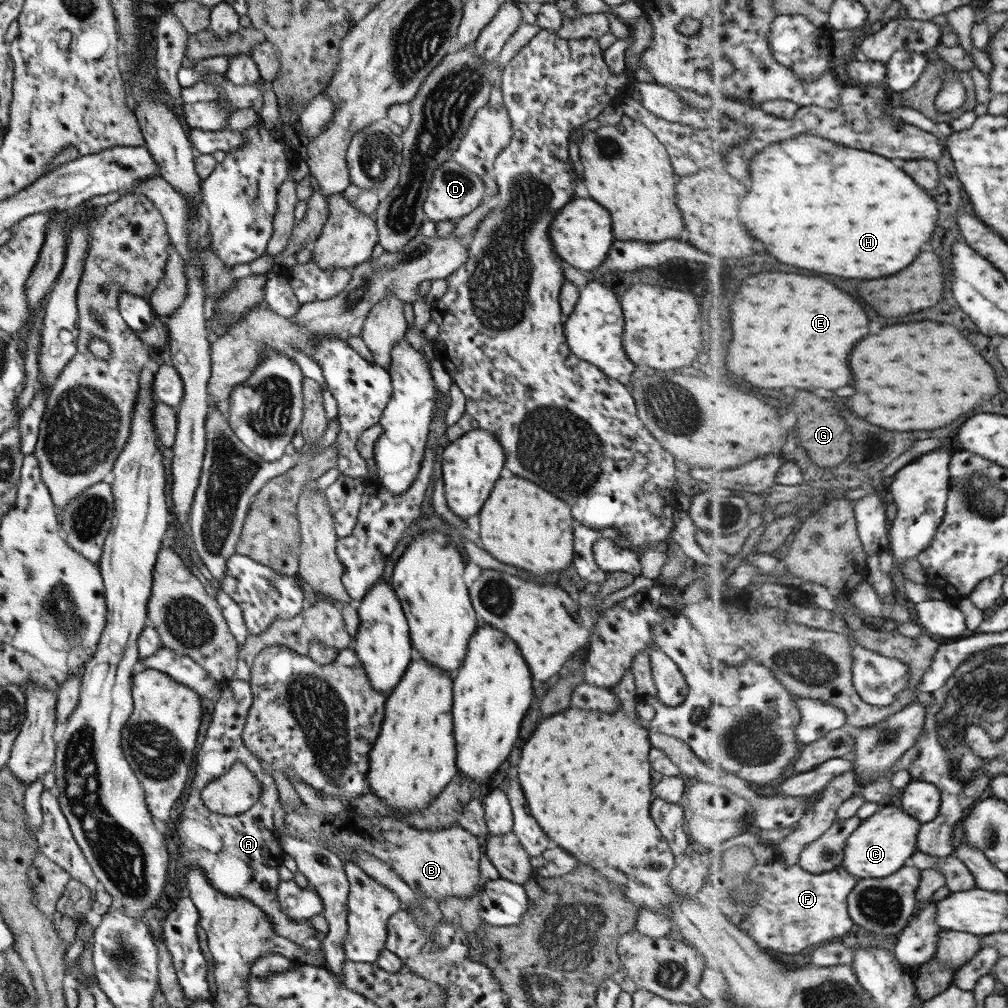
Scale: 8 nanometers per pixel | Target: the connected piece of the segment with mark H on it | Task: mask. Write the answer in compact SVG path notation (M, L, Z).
M800 134L795 138L782 140L782 142L764 148L763 152L759 156L755 156L755 160L751 162L751 176L753 176L753 190L749 192L747 200L743 200L743 222L747 224L747 228L751 228L751 234L771 250L771 254L775 258L779 258L781 262L791 264L791 266L799 266L799 268L807 268L807 270L815 270L815 272L827 272L827 274L835 274L835 276L843 276L843 278L873 280L873 278L891 276L891 274L897 274L913 264L913 260L921 254L923 244L927 244L931 240L931 236L937 228L937 220L939 220L937 202L905 170L895 166L885 156L849 148L844 144L835 144L831 140L814 134Z

